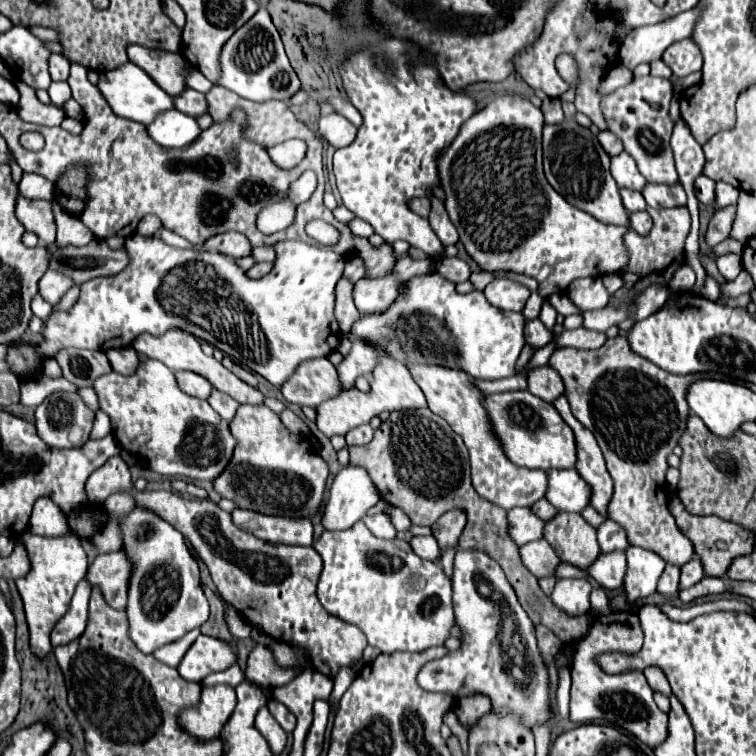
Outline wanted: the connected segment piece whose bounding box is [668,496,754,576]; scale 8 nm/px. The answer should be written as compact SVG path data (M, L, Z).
M670 496L668 510L674 516L680 532L692 542L696 556L702 560L706 576L724 576L726 570L728 570L728 564L736 556L748 554L754 548L754 534L750 530L746 530L746 528L742 528L742 526L738 526L734 522L722 520L718 516L692 516L692 514L688 514L684 510L682 502L676 496Z

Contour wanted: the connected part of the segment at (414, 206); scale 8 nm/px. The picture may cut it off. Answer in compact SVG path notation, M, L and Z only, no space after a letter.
M412 198L412 200L408 202L408 208L410 208L412 212L416 212L418 216L424 216L424 218L428 218L430 204L428 204L428 200L426 200L426 198Z

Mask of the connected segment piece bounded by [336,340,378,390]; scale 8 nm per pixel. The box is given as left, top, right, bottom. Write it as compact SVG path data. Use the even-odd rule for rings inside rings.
M352 340L352 350L344 356L344 360L336 366L340 388L350 390L354 388L354 380L358 376L370 376L372 368L376 366L378 352L370 344L360 344L360 340Z

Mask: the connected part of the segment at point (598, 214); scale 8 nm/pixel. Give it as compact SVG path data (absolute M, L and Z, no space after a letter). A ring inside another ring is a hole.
M574 120L560 124L544 124L542 128L542 166L550 186L572 206L588 212L600 222L628 226L628 212L624 212L620 192L612 174L608 172L610 156L596 144L596 134L582 128Z

